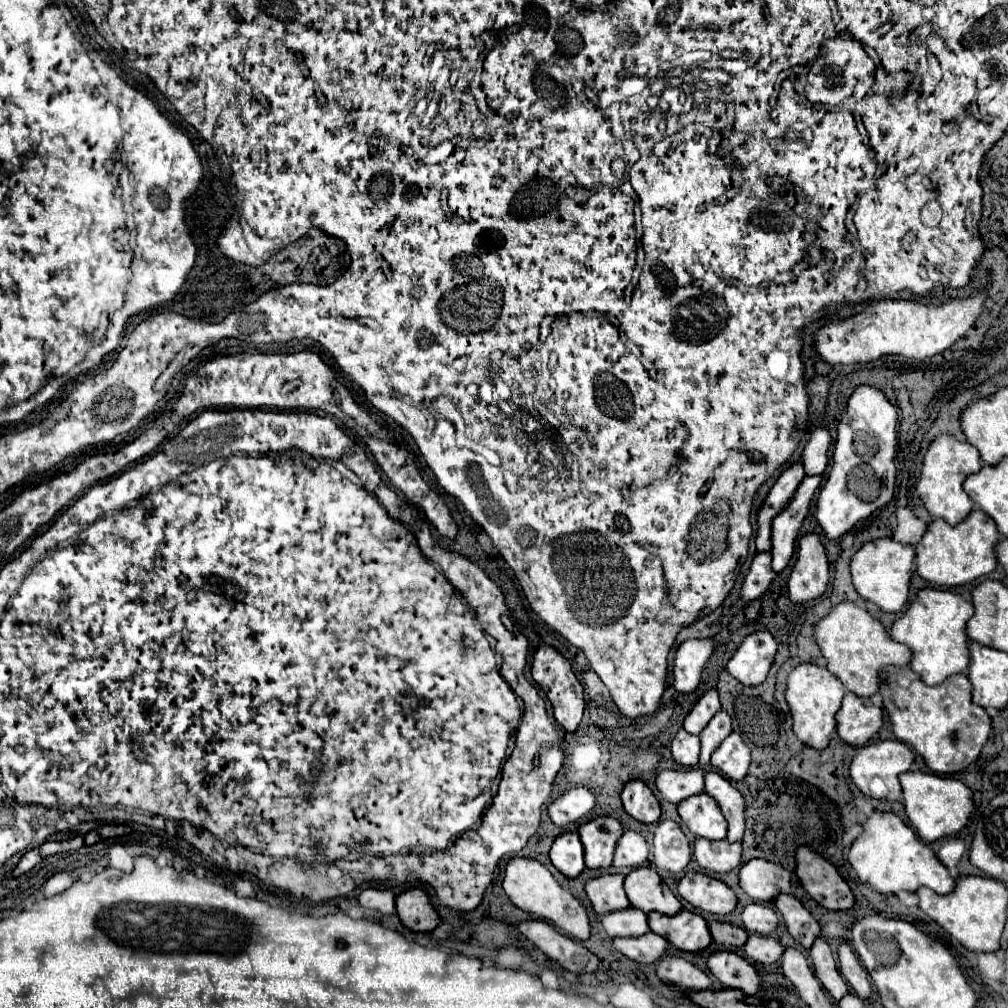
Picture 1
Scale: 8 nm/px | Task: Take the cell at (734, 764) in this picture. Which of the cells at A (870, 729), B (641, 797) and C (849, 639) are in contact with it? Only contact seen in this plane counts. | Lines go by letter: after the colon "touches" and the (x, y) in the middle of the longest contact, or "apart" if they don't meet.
A: apart
B: apart
C: apart

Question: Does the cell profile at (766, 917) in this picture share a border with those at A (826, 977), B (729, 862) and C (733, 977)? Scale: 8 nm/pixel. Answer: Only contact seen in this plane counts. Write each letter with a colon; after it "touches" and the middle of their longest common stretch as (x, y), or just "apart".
A: apart
B: apart
C: apart

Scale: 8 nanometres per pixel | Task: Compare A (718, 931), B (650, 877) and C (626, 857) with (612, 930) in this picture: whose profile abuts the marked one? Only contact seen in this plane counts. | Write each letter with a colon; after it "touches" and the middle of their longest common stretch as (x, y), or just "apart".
A: apart
B: touches (639, 909)
C: apart

